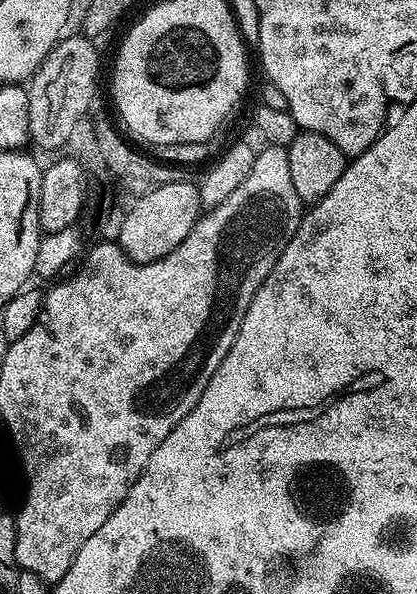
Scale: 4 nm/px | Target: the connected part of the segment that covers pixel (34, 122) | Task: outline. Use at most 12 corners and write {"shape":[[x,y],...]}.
{"shape":[[63,37],[29,79],[30,142],[58,150],[94,102],[98,50]]}

